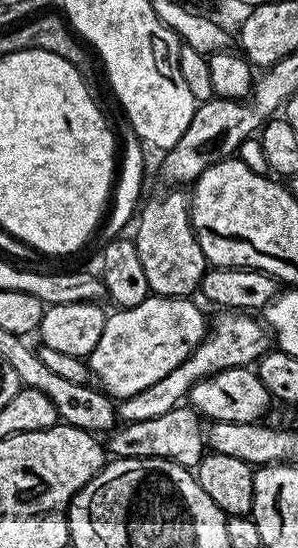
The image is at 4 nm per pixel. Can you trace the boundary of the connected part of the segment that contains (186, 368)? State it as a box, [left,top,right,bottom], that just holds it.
[117,313,269,424]

